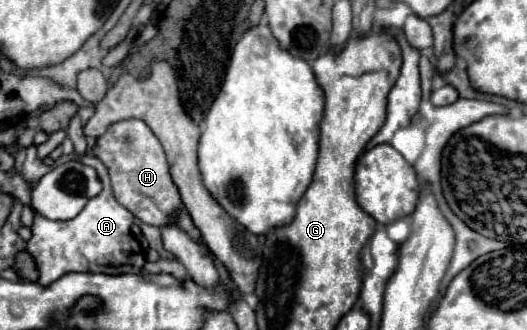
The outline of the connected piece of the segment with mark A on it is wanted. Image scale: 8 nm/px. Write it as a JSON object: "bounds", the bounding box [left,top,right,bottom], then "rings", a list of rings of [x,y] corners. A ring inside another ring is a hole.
{"bounds":[26,156,188,286],"rings":[[[81,156],[78,160],[82,160],[83,164],[96,170],[104,184],[104,196],[90,198],[88,204],[84,206],[84,210],[72,220],[48,220],[40,214],[34,216],[32,238],[28,240],[26,250],[34,256],[38,272],[42,272],[38,282],[42,286],[48,286],[68,272],[102,272],[102,274],[168,272],[168,274],[184,280],[188,276],[188,272],[184,270],[184,266],[180,262],[174,262],[174,260],[148,262],[144,258],[144,252],[142,252],[140,244],[132,238],[132,230],[130,230],[130,226],[134,222],[134,214],[116,202],[105,165],[95,156]]]}

